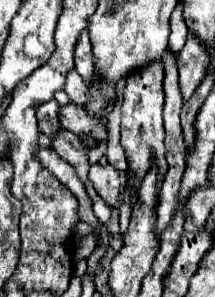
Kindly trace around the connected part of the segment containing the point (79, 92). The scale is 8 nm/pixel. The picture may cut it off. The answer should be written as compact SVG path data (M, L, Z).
M71 71L67 77L67 85L65 85L65 93L71 97L71 101L75 105L87 105L87 85L83 83L81 75L77 71Z

